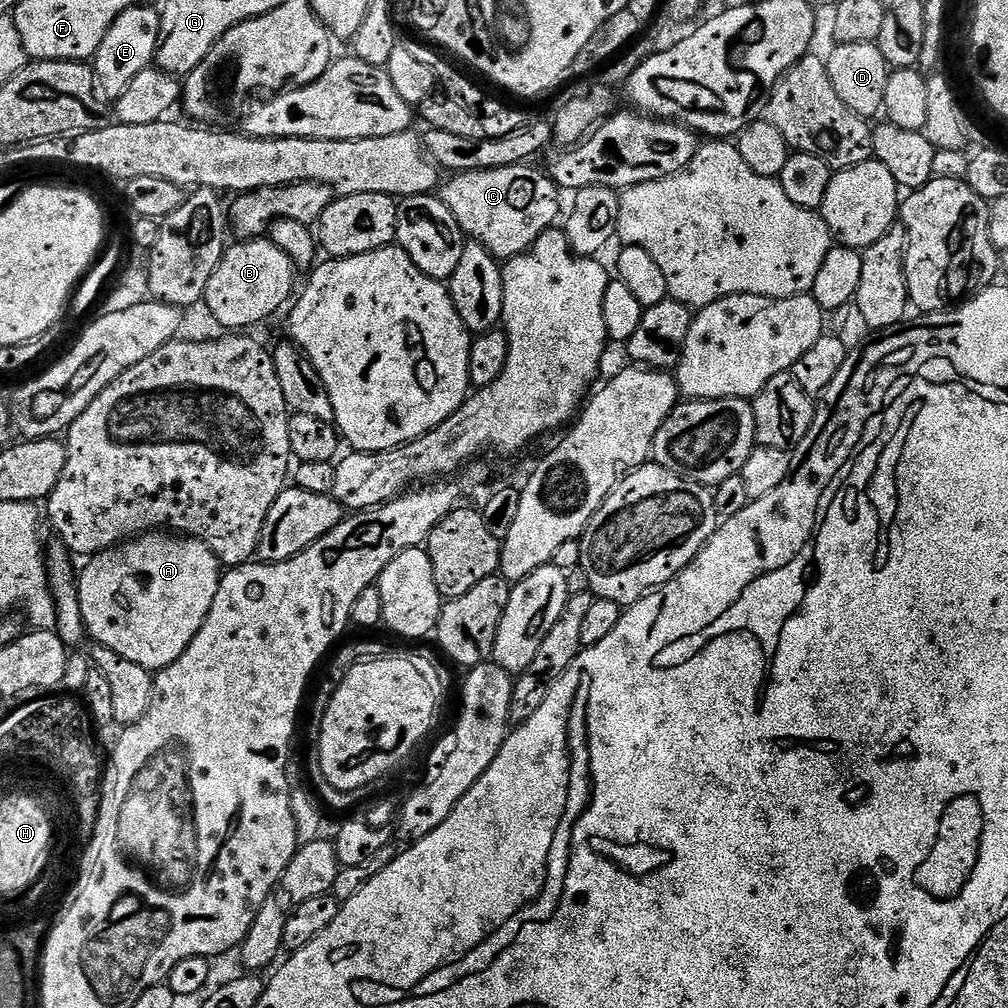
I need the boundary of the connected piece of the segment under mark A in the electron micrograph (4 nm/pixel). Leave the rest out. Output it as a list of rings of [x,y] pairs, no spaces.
[[[147,532],[96,553],[77,579],[88,636],[130,662],[157,672],[172,665],[197,636],[218,592],[222,565],[201,540]]]

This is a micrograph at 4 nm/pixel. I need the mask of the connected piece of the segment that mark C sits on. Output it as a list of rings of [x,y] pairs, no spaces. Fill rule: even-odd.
[[[527,163],[498,170],[461,172],[443,181],[440,201],[454,214],[469,241],[482,245],[497,261],[507,262],[534,246],[538,238],[557,223],[561,189],[551,175],[528,168]]]

